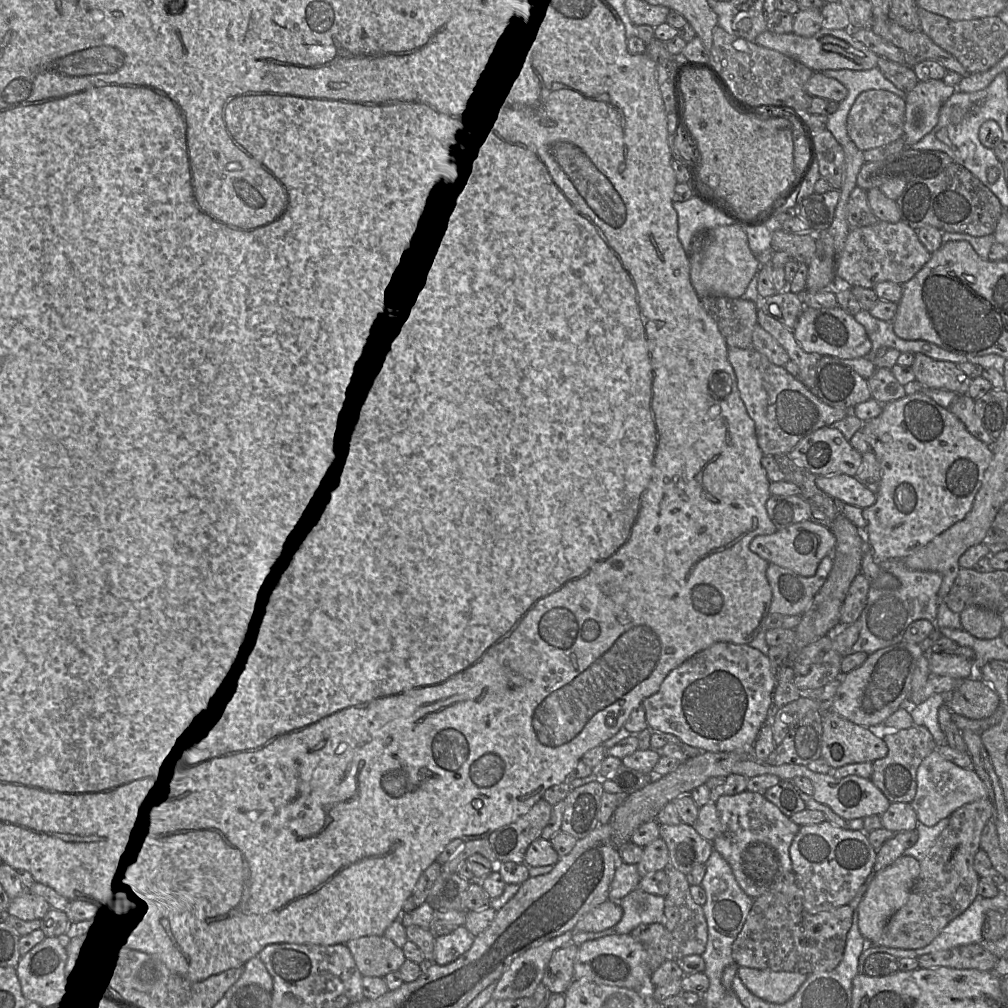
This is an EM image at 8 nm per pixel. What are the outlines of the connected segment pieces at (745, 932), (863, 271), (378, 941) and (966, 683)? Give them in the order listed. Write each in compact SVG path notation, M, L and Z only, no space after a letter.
M795 873L786 877L775 892L761 895L753 900L751 910L732 945L732 957L739 967L772 970L777 972L796 972L807 976L834 970L841 962L846 946L847 934L852 926L854 910L849 905L836 909L809 913L803 904L803 891Z
M904 222L876 224L851 229L842 251L836 255L835 273L838 286L873 289L878 283L890 281L904 284L930 259L931 253L917 237L916 230Z
M364 936L345 944L363 976L384 977L397 971L406 960L403 950L382 936Z
M978 676L958 681L947 695L945 703L951 713L969 719L983 719L991 716L1000 704L995 689Z

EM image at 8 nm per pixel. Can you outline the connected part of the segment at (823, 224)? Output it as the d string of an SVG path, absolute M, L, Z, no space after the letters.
M839 190L823 194L813 193L796 203L796 216L804 221L813 232L827 231L834 220L834 213L840 198Z

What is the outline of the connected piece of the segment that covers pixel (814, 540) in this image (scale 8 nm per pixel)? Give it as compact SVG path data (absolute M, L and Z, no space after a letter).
M810 519L779 529L770 535L757 536L750 543L751 551L768 563L790 569L804 577L815 575L821 560L831 556L835 546L836 537L831 529Z

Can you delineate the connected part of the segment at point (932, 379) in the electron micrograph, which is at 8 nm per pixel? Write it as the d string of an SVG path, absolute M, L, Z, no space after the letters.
M916 353L911 368L918 381L929 388L946 389L958 395L967 394L972 378L957 364Z

